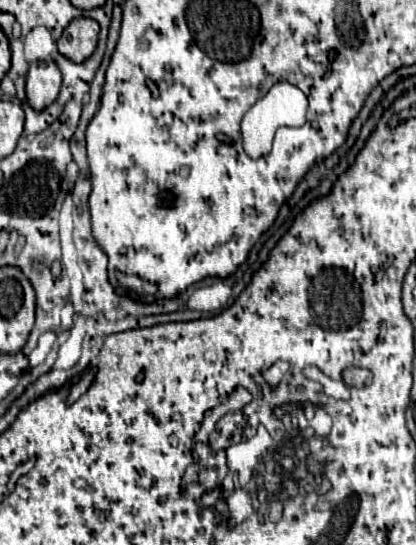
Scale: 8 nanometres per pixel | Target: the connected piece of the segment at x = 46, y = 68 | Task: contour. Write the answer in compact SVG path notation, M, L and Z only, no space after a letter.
M52 60L32 62L26 76L26 100L30 108L40 112L46 106L50 106L58 98L60 82L62 82L62 74Z

